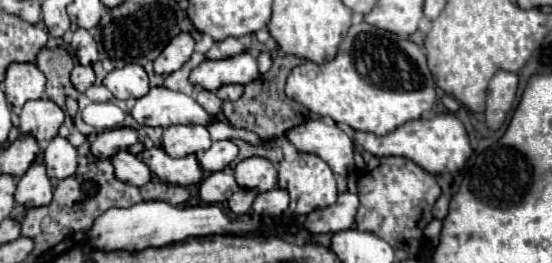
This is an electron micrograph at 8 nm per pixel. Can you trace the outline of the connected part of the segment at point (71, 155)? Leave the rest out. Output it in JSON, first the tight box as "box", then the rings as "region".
{"box":[44,136,78,180],"region":[[[62,136],[52,138],[52,142],[44,150],[44,164],[48,168],[48,176],[54,180],[72,176],[76,172],[76,160],[78,160],[76,148]]]}

